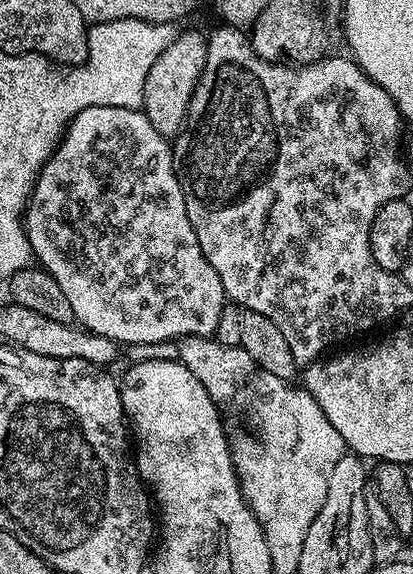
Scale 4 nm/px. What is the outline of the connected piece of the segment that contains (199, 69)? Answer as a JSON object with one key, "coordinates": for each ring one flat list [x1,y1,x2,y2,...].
{"coordinates":[[186,31,175,34,174,39,156,57,152,69,148,69,148,77,144,81,144,101,141,110,146,112,148,121,152,121,152,129,167,137,177,136,186,125,186,114,190,108,190,98,200,81,200,73,204,73,206,60,207,36,198,31]]}

